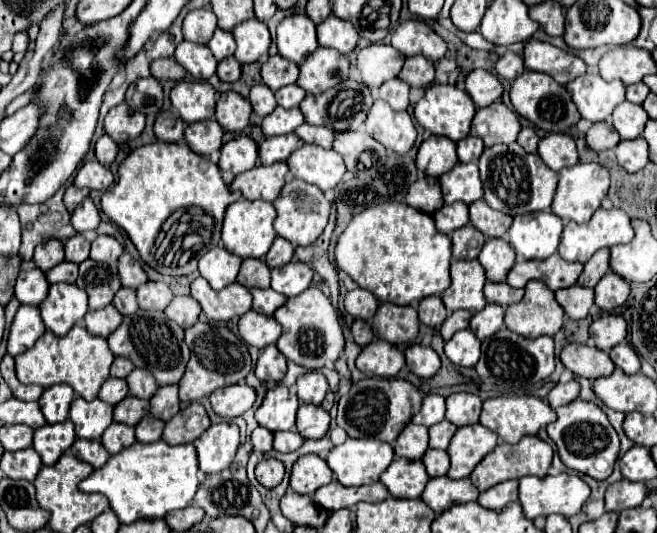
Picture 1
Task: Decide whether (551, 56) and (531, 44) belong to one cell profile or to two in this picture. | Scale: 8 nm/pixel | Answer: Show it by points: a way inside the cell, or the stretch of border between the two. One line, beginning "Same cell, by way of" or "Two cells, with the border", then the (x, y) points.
Same cell, by way of (542, 49)

